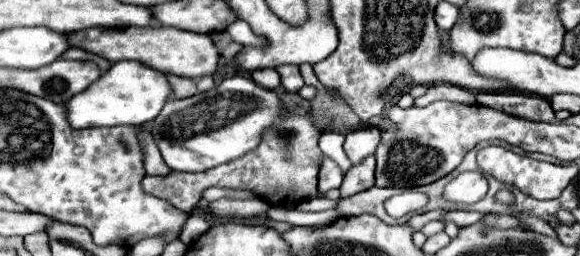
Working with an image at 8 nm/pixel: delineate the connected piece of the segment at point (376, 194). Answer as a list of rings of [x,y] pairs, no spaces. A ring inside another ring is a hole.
[[[370,188],[364,192],[358,192],[356,196],[348,196],[348,198],[340,198],[336,210],[340,212],[340,216],[360,216],[360,214],[374,214],[378,218],[382,218],[388,224],[398,224],[398,220],[390,218],[384,212],[384,202],[386,198],[392,196],[392,188]]]

